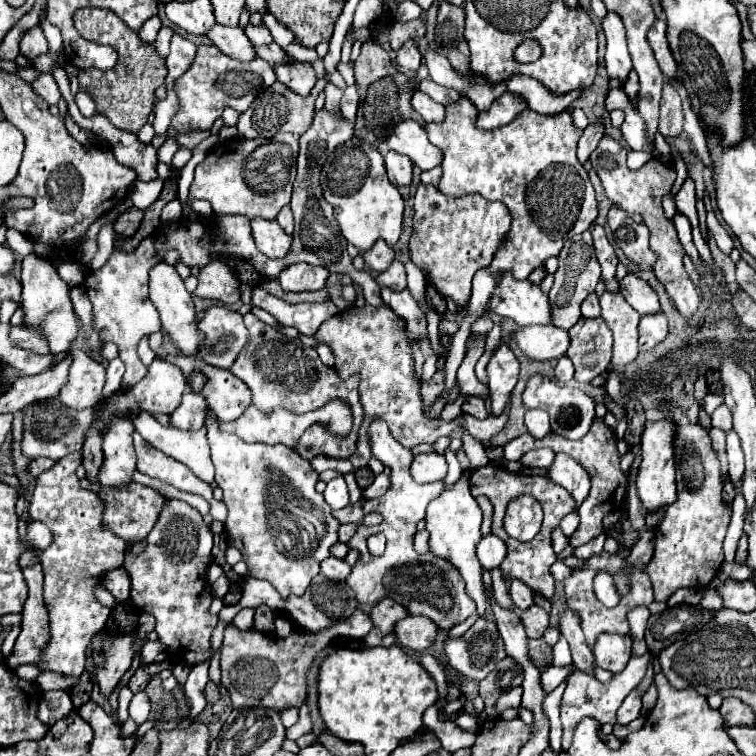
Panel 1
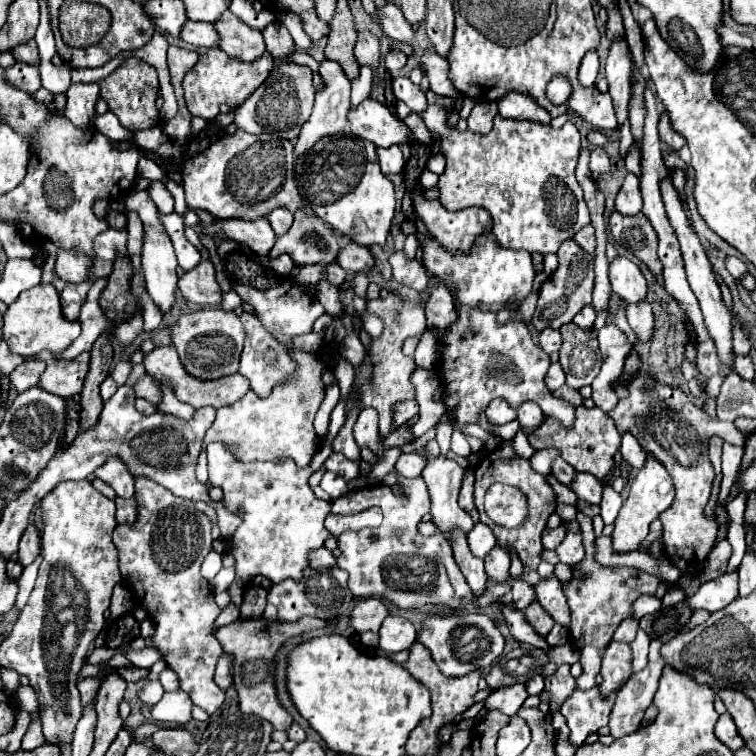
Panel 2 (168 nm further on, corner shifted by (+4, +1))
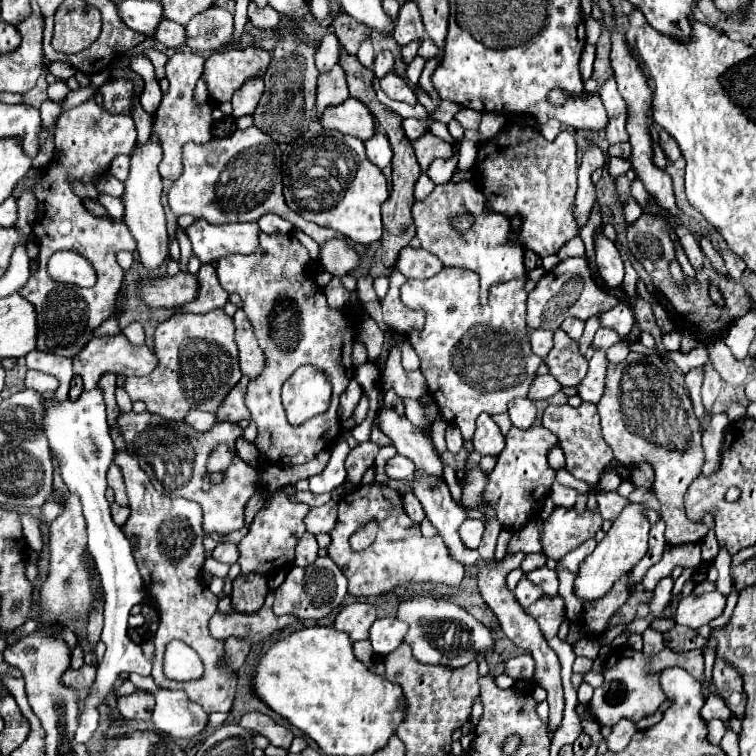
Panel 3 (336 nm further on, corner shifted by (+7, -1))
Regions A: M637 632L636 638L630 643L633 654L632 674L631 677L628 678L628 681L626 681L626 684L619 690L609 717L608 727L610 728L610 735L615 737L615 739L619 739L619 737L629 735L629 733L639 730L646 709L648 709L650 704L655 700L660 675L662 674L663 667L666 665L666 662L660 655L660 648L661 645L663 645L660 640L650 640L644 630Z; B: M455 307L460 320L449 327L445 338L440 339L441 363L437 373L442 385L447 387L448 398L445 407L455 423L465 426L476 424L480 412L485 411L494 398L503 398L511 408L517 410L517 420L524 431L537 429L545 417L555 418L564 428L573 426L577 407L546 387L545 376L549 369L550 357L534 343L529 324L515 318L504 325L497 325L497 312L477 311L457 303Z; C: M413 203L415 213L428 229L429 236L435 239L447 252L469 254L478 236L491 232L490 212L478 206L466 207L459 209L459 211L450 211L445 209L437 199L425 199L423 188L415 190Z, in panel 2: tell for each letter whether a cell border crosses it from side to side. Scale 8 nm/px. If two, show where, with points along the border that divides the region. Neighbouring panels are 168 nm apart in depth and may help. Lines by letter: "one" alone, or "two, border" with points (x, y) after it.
A: two, border (651, 640), (648, 645), (647, 664), (644, 668), (632, 674)
B: two, border (517, 409), (523, 402), (530, 400), (538, 405), (545, 416)
C: one

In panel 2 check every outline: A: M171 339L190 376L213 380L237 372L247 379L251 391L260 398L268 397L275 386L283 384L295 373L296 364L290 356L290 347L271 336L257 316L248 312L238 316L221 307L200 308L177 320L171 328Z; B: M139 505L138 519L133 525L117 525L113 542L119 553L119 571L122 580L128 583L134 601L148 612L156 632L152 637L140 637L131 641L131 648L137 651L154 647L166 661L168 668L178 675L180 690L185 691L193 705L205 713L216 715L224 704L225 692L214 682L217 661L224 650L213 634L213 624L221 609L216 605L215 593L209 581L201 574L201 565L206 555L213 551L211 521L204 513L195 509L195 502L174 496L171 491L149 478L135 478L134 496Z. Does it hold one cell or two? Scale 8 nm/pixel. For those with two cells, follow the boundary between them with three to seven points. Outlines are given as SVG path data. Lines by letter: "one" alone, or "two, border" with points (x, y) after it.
A: two, border (239, 316), (243, 324), (244, 342), (239, 356), (237, 372)
B: one

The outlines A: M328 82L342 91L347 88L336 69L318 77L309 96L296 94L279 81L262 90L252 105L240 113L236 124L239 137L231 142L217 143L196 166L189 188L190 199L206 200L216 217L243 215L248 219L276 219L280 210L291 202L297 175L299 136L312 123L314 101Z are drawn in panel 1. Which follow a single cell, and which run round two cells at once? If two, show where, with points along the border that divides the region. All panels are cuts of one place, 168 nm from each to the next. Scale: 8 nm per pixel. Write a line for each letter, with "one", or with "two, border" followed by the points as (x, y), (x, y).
A: two, border (239, 137), (269, 136), (278, 131), (291, 132), (298, 137)

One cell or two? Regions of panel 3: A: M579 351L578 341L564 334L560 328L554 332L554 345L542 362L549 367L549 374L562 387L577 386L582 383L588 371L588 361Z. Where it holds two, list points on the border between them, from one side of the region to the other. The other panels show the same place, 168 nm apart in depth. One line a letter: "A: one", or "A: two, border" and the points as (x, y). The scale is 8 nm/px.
A: one

